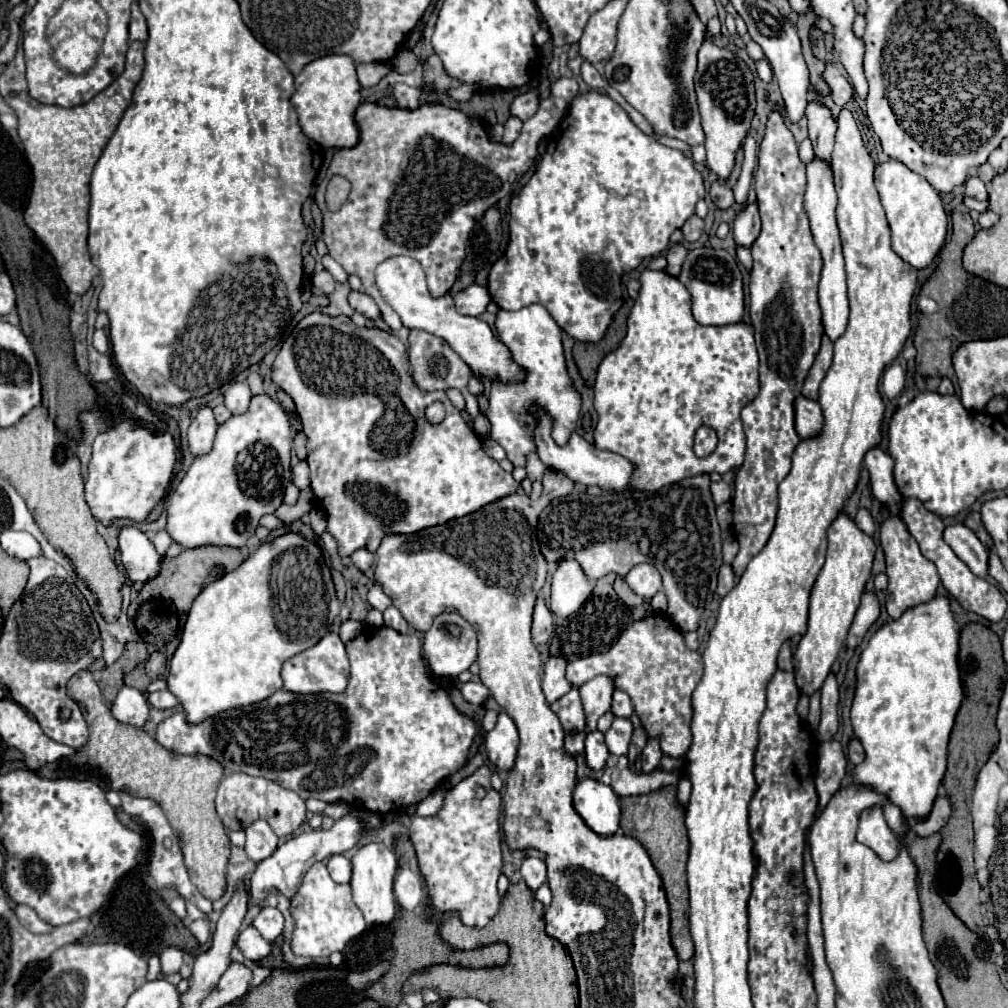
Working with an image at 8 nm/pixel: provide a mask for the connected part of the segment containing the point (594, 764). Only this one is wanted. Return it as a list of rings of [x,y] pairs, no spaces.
[[[601,731],[587,733],[583,755],[585,755],[587,767],[591,767],[593,771],[599,771],[599,769],[605,767],[605,763],[609,759],[609,751],[607,751],[607,745],[605,745],[605,739],[603,739]]]

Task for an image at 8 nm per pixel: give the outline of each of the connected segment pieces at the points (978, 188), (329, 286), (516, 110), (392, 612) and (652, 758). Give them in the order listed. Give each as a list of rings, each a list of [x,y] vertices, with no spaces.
[[[969,177],[965,181],[965,195],[967,197],[975,197],[979,201],[985,201],[987,199],[987,189],[985,189],[985,183],[979,179],[979,177]]]
[[[319,271],[313,275],[313,287],[315,287],[315,293],[323,293],[323,295],[329,295],[333,293],[335,289],[335,279],[331,277],[329,271]]]
[[[533,89],[533,91],[529,91],[529,93],[519,95],[519,97],[513,101],[509,113],[511,113],[513,117],[521,119],[521,121],[527,121],[529,117],[533,117],[533,113],[537,111],[537,107],[539,107],[539,99],[537,99],[537,91]]]
[[[387,607],[387,609],[383,611],[383,621],[385,621],[387,627],[393,627],[393,629],[397,629],[397,631],[401,631],[401,633],[405,633],[405,631],[409,629],[407,621],[403,619],[403,615],[401,615],[395,607]]]
[[[649,739],[647,741],[647,747],[643,749],[643,755],[641,755],[641,771],[643,773],[651,773],[657,769],[659,761],[661,761],[661,749],[659,749],[659,741],[657,739]]]

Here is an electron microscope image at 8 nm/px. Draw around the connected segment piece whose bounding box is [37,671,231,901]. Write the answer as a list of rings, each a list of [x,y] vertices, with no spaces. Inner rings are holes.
[[[89,671],[75,673],[67,683],[67,695],[83,709],[83,717],[89,725],[89,741],[71,757],[45,765],[37,771],[45,779],[77,777],[97,781],[101,789],[127,791],[135,797],[149,797],[161,805],[173,831],[179,835],[185,867],[191,883],[203,897],[215,901],[225,893],[227,861],[229,861],[229,837],[215,811],[215,793],[223,777],[223,767],[205,755],[175,755],[157,745],[143,729],[119,723],[105,705],[101,691]]]

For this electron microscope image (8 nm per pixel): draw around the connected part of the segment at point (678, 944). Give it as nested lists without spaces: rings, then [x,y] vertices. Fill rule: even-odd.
[[[665,787],[641,797],[623,797],[621,829],[625,835],[635,837],[647,849],[655,869],[659,871],[671,911],[671,929],[669,929],[671,945],[681,961],[689,961],[693,957],[693,941],[689,935],[689,891],[687,891],[687,869],[685,869],[689,855],[689,839],[685,829],[685,811],[677,805],[675,787]]]

